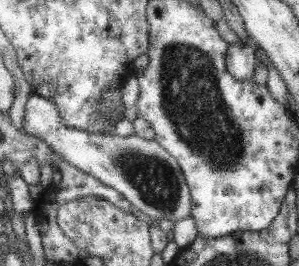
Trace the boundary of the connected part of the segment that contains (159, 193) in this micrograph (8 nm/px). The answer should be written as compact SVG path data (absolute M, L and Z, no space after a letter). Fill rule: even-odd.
M32 92L26 107L24 118L25 131L43 139L50 147L63 155L68 162L82 171L99 179L102 183L113 187L122 193L130 203L142 213L146 213L152 220L170 220L177 222L189 218L192 214L192 192L189 190L188 181L181 170L177 159L154 139L144 139L135 133L122 137L116 133L99 134L90 133L83 129L70 127L62 117L59 105L50 99L41 97Z

